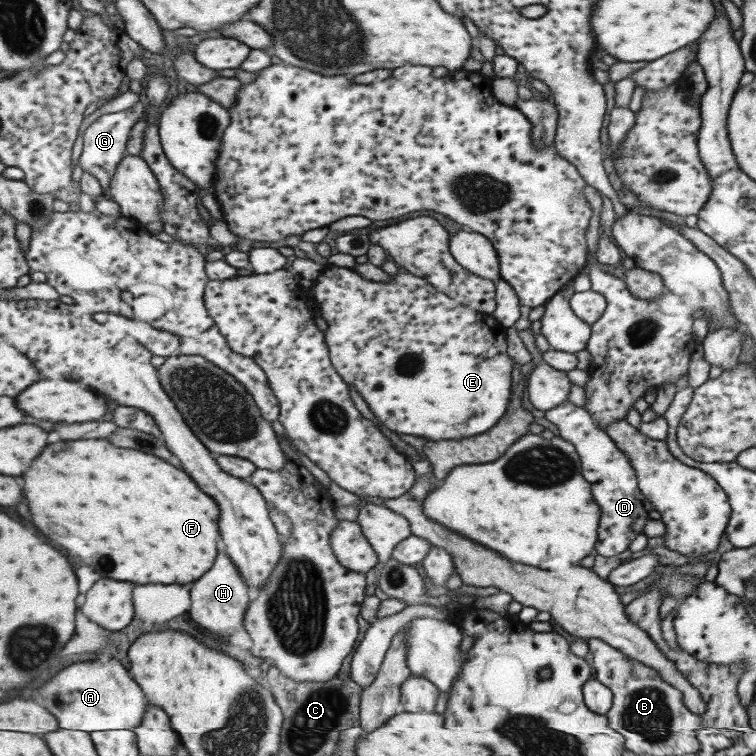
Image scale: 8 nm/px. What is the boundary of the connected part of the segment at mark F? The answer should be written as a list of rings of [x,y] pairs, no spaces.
[[[71,440],[71,442],[55,442],[55,444],[47,444],[43,448],[43,452],[31,462],[31,466],[23,472],[23,496],[29,504],[29,512],[31,512],[31,522],[39,528],[39,530],[53,530],[53,540],[59,542],[63,548],[67,548],[73,556],[77,556],[83,564],[91,566],[93,570],[97,570],[99,576],[103,578],[111,578],[111,580],[119,580],[119,582],[135,582],[135,584],[189,584],[193,580],[197,580],[199,576],[203,576],[217,554],[215,542],[219,536],[219,528],[217,528],[217,518],[219,518],[219,510],[217,504],[213,504],[213,498],[203,494],[199,488],[195,488],[195,482],[181,470],[175,468],[171,464],[167,464],[165,460],[151,456],[151,454],[143,454],[137,450],[127,450],[127,448],[115,448],[105,440]]]

